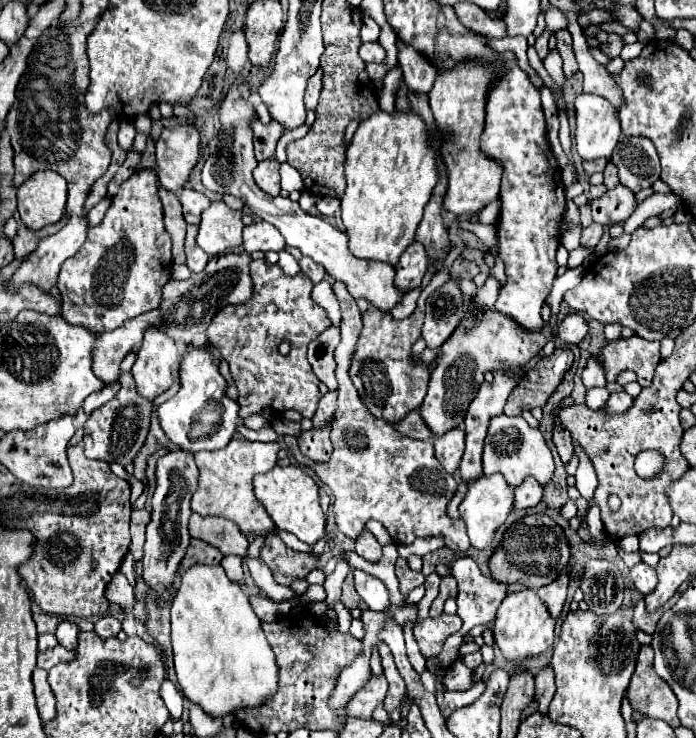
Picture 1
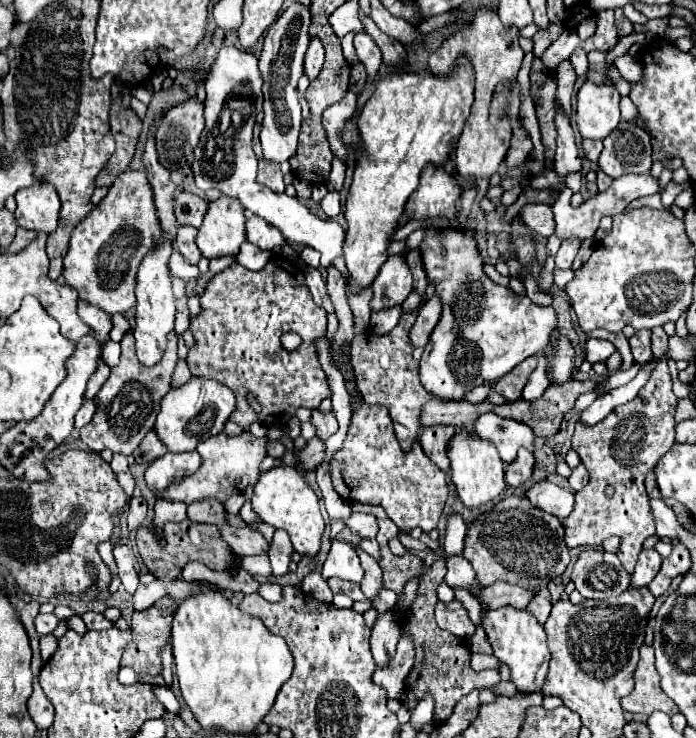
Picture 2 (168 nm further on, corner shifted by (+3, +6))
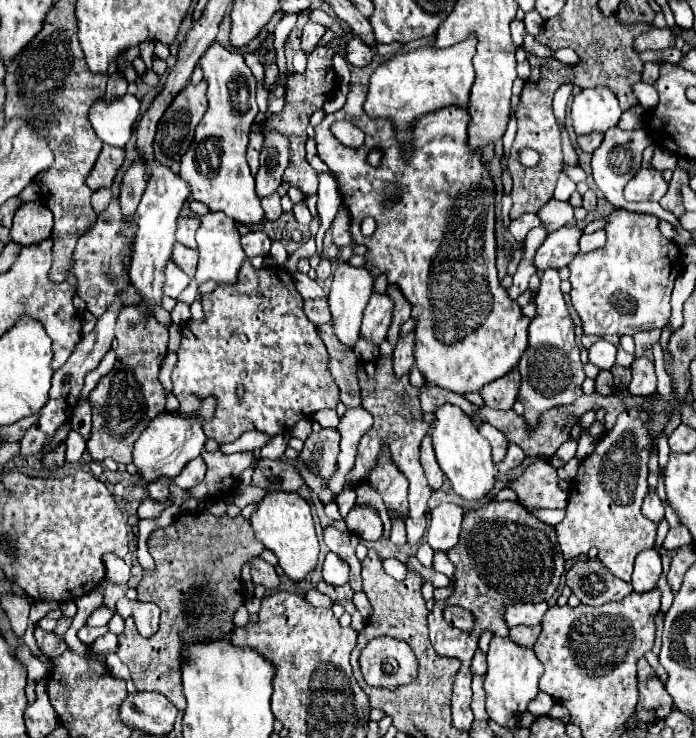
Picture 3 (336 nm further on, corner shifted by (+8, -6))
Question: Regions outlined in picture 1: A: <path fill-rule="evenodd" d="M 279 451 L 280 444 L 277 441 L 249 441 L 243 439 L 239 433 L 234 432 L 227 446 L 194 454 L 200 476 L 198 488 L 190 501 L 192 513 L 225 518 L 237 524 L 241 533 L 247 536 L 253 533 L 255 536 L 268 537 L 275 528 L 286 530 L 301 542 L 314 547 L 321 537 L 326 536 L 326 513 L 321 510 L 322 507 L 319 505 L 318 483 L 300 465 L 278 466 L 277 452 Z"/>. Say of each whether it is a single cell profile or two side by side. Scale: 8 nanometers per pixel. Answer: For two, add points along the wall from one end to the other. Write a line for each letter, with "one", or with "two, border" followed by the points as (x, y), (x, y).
A: two, border (276, 465), (267, 472), (259, 473), (252, 480), (256, 499), (276, 527)

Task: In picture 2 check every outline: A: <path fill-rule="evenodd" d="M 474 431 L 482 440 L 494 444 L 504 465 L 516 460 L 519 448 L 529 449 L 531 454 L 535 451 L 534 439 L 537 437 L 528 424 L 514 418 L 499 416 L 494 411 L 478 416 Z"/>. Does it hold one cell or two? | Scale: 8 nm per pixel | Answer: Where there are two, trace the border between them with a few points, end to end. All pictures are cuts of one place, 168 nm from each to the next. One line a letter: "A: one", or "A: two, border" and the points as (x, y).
A: one

